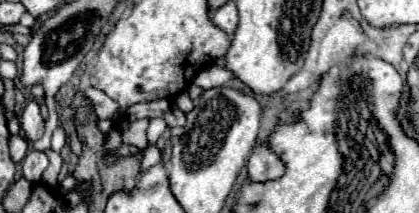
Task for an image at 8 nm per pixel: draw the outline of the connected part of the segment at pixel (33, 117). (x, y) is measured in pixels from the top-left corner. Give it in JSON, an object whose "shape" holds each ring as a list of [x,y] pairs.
{"shape":[[[28,100],[26,108],[22,112],[20,124],[22,124],[22,130],[30,142],[38,140],[44,134],[44,118],[40,114],[40,104],[36,100]]]}

